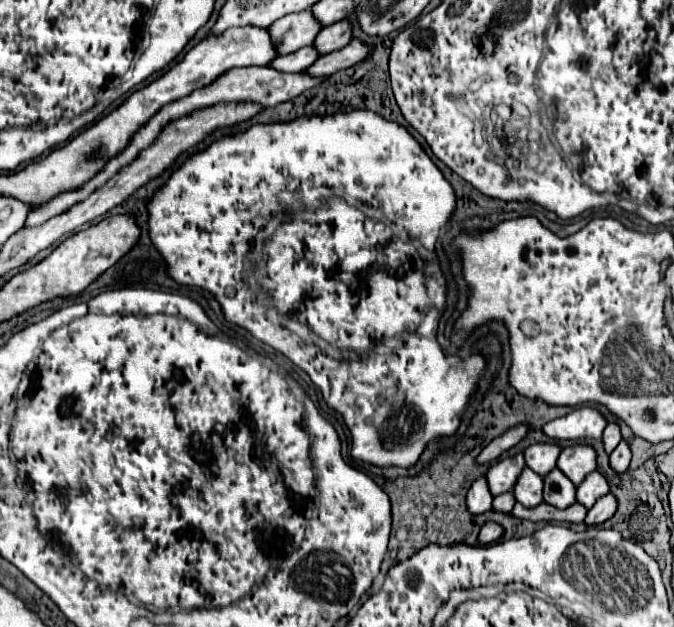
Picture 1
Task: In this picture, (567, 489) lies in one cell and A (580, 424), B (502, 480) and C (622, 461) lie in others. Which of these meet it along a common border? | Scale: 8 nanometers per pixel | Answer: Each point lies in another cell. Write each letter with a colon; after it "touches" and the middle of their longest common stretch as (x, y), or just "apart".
A: apart
B: apart
C: apart

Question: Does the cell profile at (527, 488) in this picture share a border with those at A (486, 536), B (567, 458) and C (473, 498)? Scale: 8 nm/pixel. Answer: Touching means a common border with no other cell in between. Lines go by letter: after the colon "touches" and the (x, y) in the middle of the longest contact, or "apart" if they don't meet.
A: apart
B: apart
C: apart

